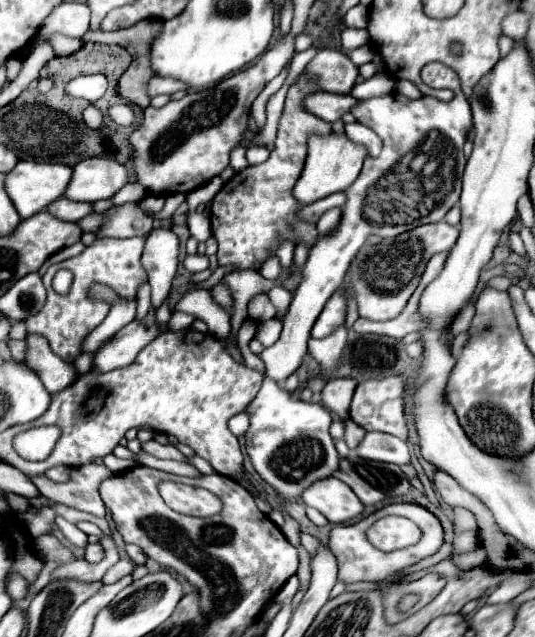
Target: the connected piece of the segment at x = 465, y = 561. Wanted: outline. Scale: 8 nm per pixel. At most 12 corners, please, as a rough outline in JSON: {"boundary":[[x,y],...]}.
{"boundary":[[482,547],[452,558],[462,569],[480,565],[486,558]]}

